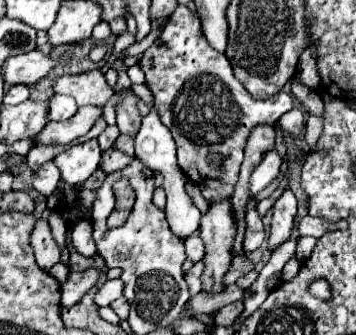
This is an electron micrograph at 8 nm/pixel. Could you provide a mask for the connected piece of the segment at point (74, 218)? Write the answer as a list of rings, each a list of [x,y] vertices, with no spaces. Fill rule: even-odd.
[[[96,169],[96,173],[80,185],[68,185],[66,181],[58,183],[52,195],[58,197],[58,211],[68,225],[68,237],[72,235],[72,229],[78,221],[92,219],[92,205],[104,179],[106,179],[106,173],[102,169]]]

